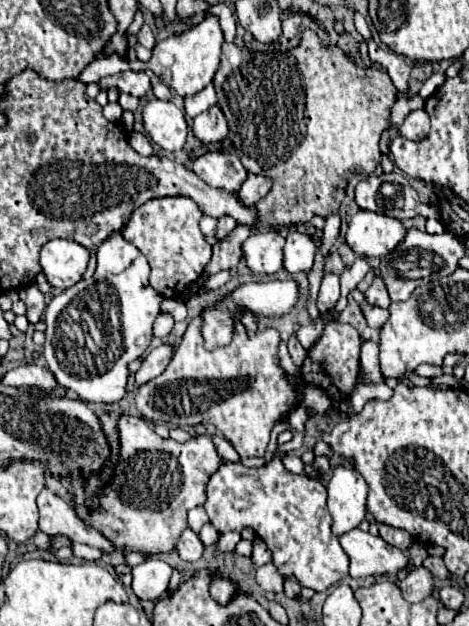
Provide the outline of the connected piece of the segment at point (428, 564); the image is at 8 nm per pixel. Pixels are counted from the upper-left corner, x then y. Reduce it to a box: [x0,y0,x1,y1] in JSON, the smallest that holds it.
[423,555,449,579]

